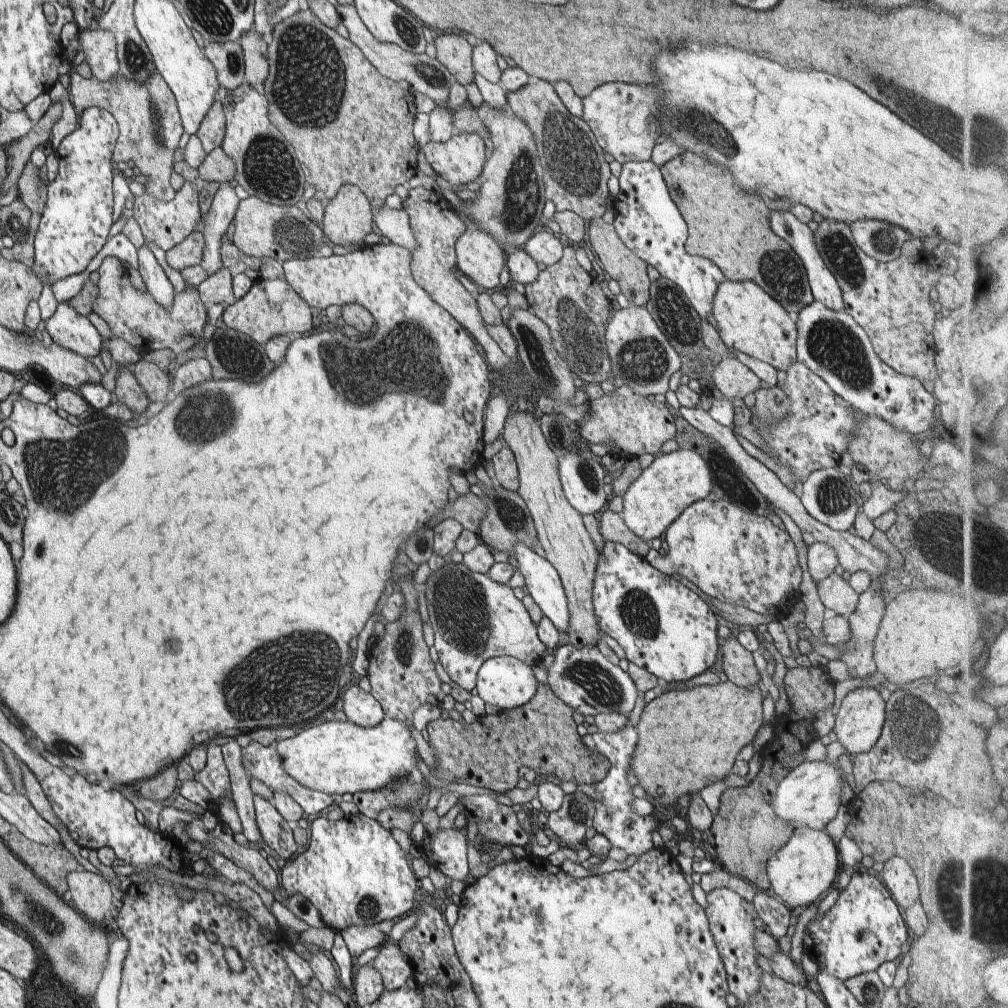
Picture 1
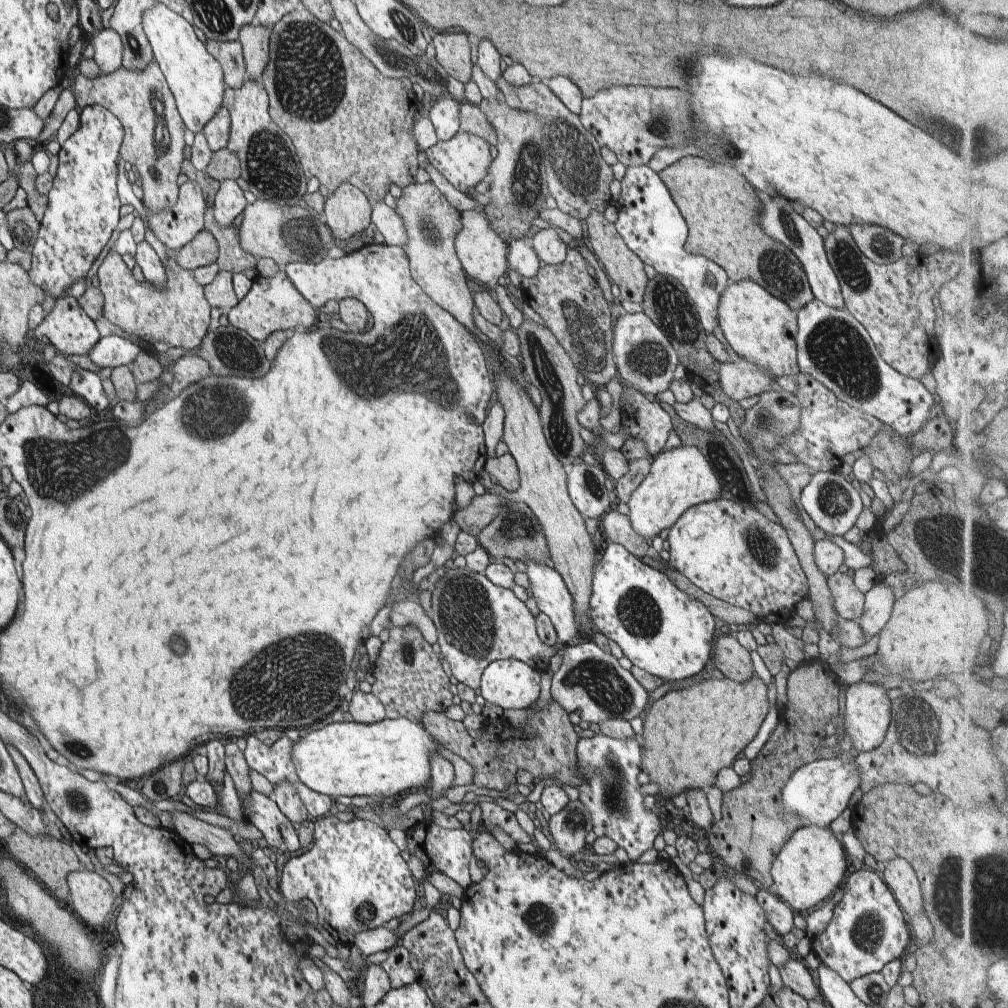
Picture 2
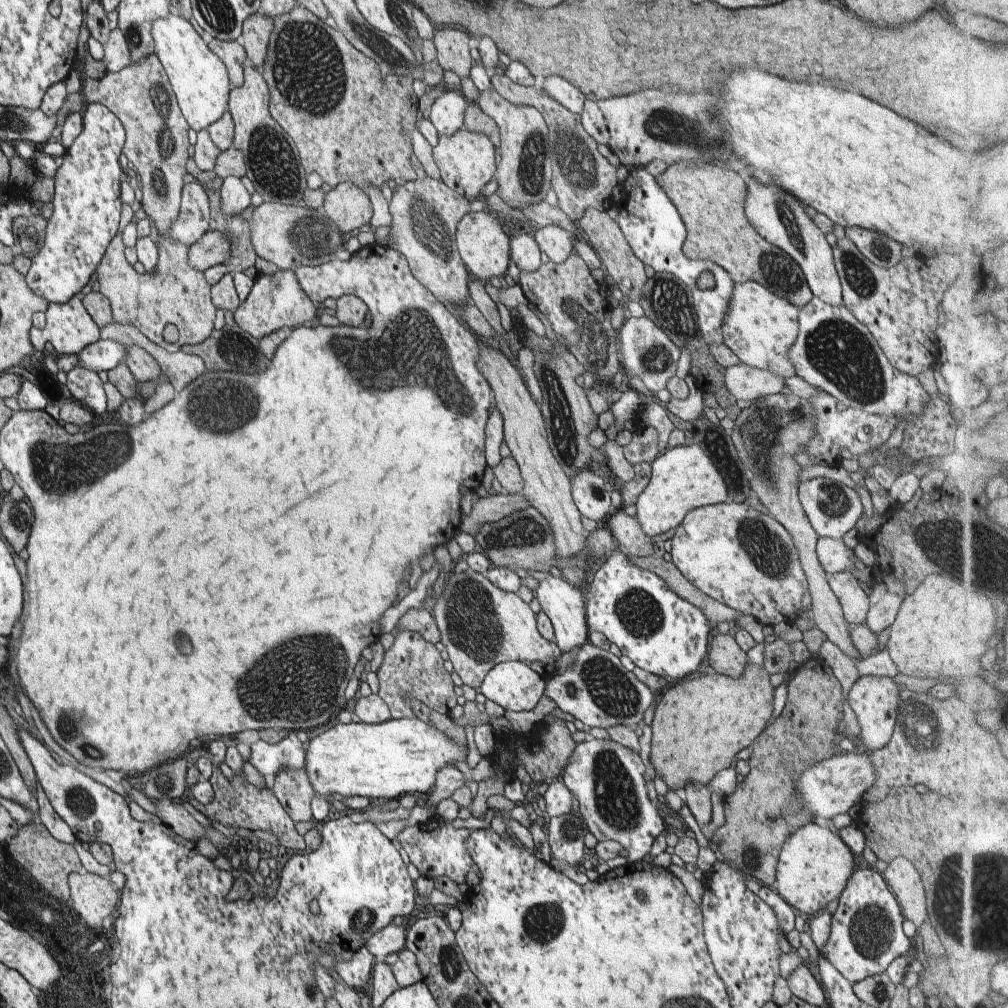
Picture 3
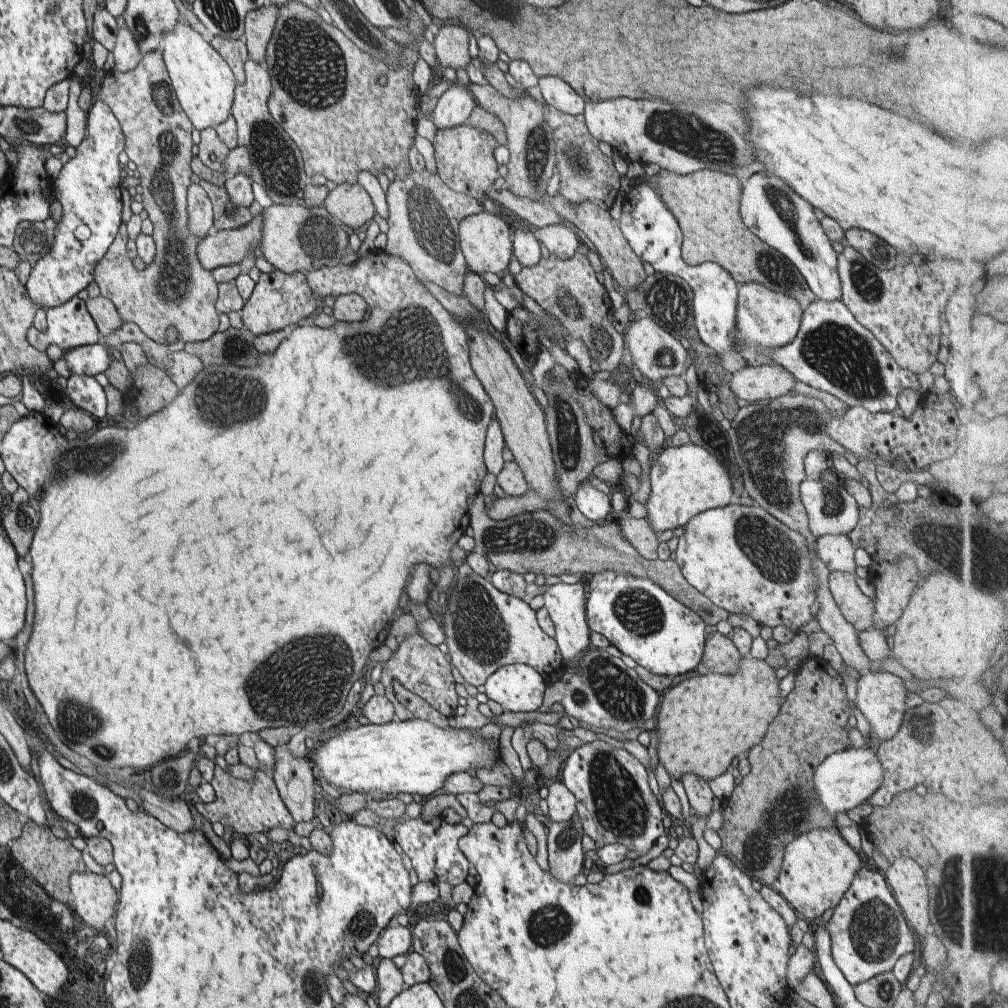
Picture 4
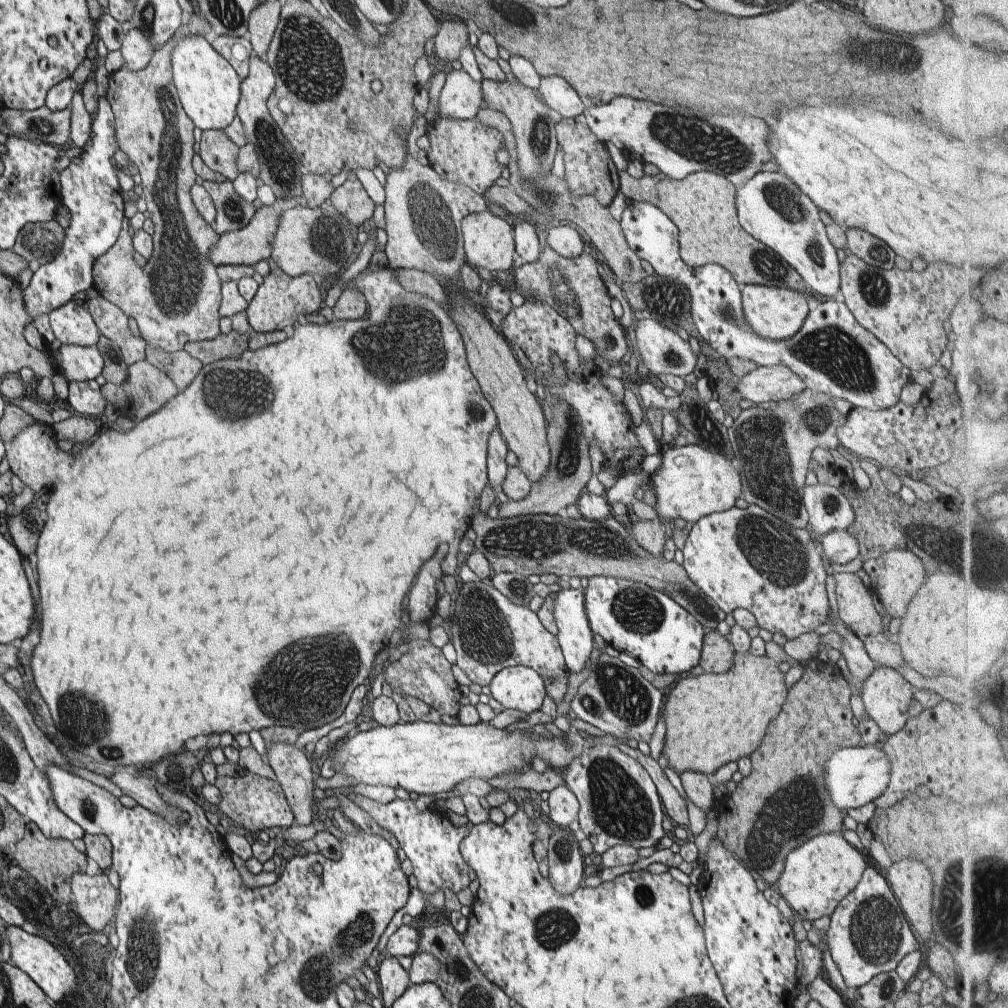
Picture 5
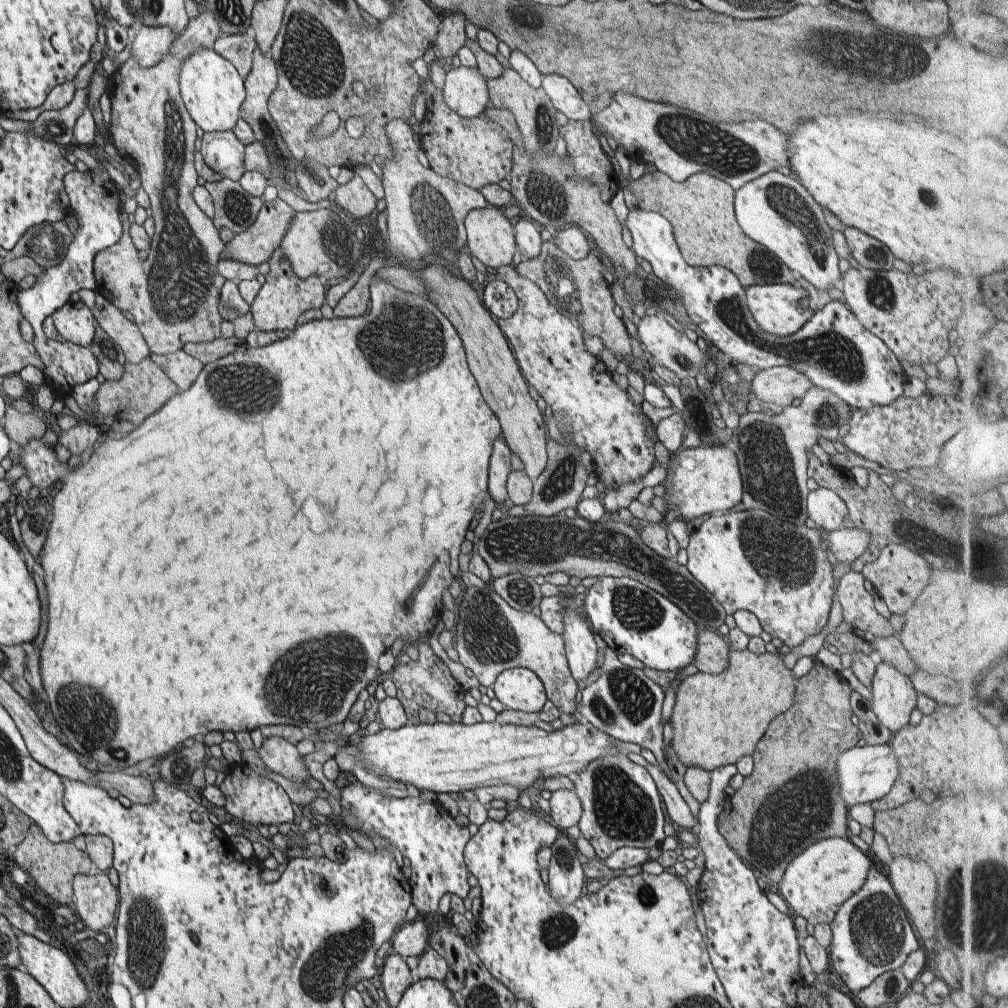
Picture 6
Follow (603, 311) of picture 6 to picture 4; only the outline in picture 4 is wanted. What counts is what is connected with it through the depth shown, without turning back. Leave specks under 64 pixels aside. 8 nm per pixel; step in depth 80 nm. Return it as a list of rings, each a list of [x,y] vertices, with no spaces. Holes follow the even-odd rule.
[[[584,249],[564,260],[550,254],[532,268],[522,267],[513,278],[518,288],[540,302],[548,315],[564,326],[572,339],[584,341],[591,360],[598,362],[600,370],[613,374],[613,370],[622,368],[620,358],[624,352],[624,337],[612,325],[614,309],[608,296],[609,286],[596,279],[596,272],[586,258]]]

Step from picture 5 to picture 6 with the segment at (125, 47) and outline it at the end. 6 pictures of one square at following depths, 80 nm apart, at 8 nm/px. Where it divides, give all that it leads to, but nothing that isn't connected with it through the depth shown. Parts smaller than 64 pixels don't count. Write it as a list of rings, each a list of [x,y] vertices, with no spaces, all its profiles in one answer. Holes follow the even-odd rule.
[[[139,25],[132,44],[132,57],[136,57],[142,66],[157,65],[170,51],[174,41],[179,37],[172,27],[149,27]]]

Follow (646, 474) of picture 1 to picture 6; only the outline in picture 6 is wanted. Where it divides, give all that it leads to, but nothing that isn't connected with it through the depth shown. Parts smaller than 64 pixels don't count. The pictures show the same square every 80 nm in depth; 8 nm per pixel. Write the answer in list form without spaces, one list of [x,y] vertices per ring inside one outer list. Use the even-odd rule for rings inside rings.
[[[728,444],[680,449],[671,454],[668,463],[671,468],[674,467],[674,474],[670,478],[672,486],[670,490],[667,489],[664,498],[669,509],[679,506],[680,517],[686,521],[704,514],[711,514],[714,510],[728,512],[743,499],[744,487],[739,462],[736,453]]]

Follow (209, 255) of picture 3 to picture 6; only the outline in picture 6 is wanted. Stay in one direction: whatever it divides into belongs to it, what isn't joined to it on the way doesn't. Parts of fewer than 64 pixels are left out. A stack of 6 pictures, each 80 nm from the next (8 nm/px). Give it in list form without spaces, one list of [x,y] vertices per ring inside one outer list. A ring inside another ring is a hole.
[[[279,197],[271,201],[265,201],[260,212],[257,214],[255,223],[247,230],[234,235],[232,241],[225,245],[221,260],[226,257],[249,264],[259,265],[269,262],[269,258],[278,248],[292,224],[296,212]]]

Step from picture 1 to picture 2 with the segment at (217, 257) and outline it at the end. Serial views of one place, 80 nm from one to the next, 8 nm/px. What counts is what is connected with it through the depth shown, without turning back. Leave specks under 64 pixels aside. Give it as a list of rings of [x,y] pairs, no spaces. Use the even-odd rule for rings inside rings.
[[[223,180],[215,196],[213,215],[222,226],[232,225],[234,218],[243,212],[247,204],[244,191],[236,180]]]

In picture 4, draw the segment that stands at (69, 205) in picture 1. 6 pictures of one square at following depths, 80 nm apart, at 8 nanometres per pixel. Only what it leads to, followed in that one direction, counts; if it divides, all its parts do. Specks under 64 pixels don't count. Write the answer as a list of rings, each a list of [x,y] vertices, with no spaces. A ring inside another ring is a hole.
[[[95,101],[87,112],[86,138],[78,147],[70,151],[71,157],[60,170],[60,174],[53,182],[54,196],[62,205],[62,218],[56,222],[54,228],[54,242],[48,250],[48,254],[32,265],[30,278],[25,285],[30,298],[40,306],[40,309],[48,309],[64,305],[71,301],[72,296],[78,296],[80,290],[84,290],[92,282],[94,266],[102,261],[102,256],[108,253],[118,237],[118,226],[122,224],[122,192],[120,192],[120,162],[118,156],[125,150],[125,137],[122,124],[116,119],[114,112],[107,103]]]

